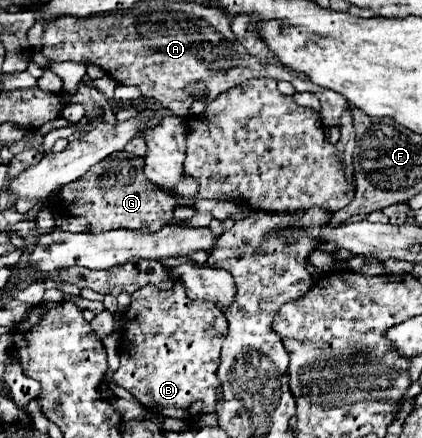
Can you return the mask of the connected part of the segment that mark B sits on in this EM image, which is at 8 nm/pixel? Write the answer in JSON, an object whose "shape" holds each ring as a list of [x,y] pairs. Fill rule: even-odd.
{"shape":[[[146,285],[132,293],[132,303],[124,313],[128,321],[128,335],[122,339],[120,353],[120,369],[114,373],[114,383],[126,391],[130,391],[142,407],[160,415],[192,421],[200,413],[214,413],[218,403],[218,365],[220,365],[220,347],[228,331],[226,317],[218,307],[206,301],[186,299],[184,287],[172,287],[168,291],[160,291],[154,285]]]}

